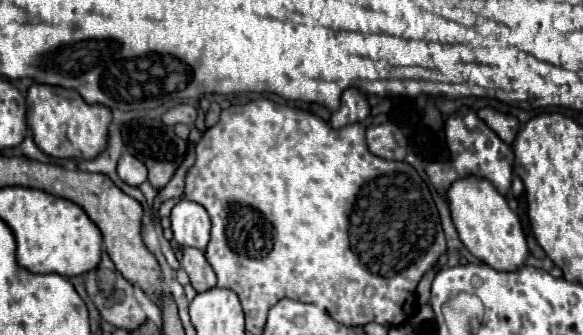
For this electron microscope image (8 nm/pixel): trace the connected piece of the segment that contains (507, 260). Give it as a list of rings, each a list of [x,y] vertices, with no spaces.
[[[473,174],[457,178],[447,190],[447,202],[459,238],[475,258],[479,258],[495,270],[505,272],[523,266],[529,252],[521,230],[521,222],[517,214],[507,206],[507,200],[495,190],[495,186],[489,180]]]

